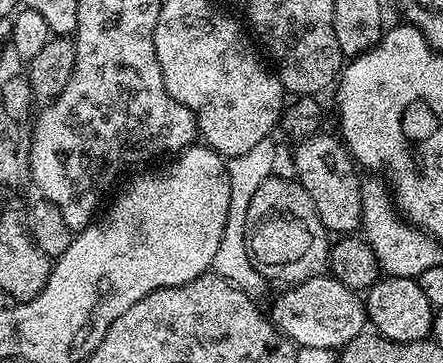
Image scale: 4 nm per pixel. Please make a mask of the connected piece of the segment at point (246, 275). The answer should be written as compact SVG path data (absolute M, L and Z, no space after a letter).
M272 137L264 138L259 140L259 144L247 148L247 152L228 159L231 204L227 208L227 224L223 224L223 240L219 240L219 249L215 251L215 260L211 267L212 273L223 276L223 280L235 284L250 296L257 296L257 293L267 286L267 280L254 266L245 243L247 208L251 208L251 196L255 196L259 184L263 184L263 180L274 173L273 165L277 162L277 150L273 147L273 141Z

